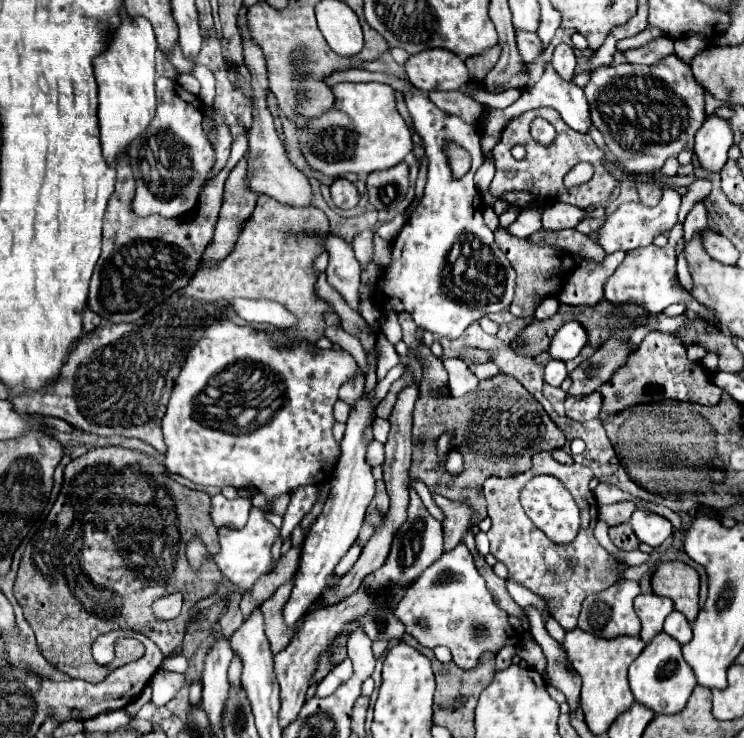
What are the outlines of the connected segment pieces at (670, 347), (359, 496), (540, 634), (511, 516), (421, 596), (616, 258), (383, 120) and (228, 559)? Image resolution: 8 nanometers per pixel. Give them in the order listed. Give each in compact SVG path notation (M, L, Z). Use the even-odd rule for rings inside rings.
M650 332L642 344L628 356L626 364L620 366L608 382L600 386L604 406L600 412L600 420L604 420L614 410L620 412L632 404L648 402L648 400L686 400L696 404L718 404L722 390L712 382L712 374L702 366L702 362L692 362L686 356L686 346L680 336L674 332Z
M374 390L364 392L362 398L356 400L354 408L350 410L350 418L346 422L346 434L342 438L342 454L338 458L334 476L330 480L330 484L332 484L330 496L324 504L322 514L316 518L316 522L310 526L310 530L304 538L298 568L294 574L294 588L292 588L288 602L282 608L282 618L284 618L286 626L296 624L310 610L310 606L316 602L316 598L326 588L326 580L334 572L334 566L340 562L340 558L348 552L348 548L358 538L366 508L368 508L370 500L374 498L374 478L370 472L370 464L366 462L368 442L364 438L366 428L372 426L372 420L376 416L374 412L376 412Z
M526 608L528 618L532 620L530 624L530 632L534 636L534 640L542 646L544 656L548 660L546 670L544 670L544 678L550 686L558 688L566 698L570 708L576 708L576 702L580 698L580 686L582 686L582 678L580 674L574 672L566 652L562 650L560 642L556 642L544 626L544 620L540 616L540 612L536 612L536 608Z
M542 450L532 456L530 470L508 478L490 476L484 482L486 510L488 516L492 518L492 528L488 530L490 554L506 564L508 580L530 588L532 592L544 596L550 602L550 612L564 630L576 628L580 606L586 596L602 592L614 584L612 576L608 576L608 552L594 538L594 524L598 520L598 510L596 510L596 498L588 488L592 476L594 476L592 470L588 470L586 466L576 462L570 466L560 464L558 460L552 458L548 450ZM538 474L556 476L568 488L568 492L574 496L580 508L580 520L582 520L580 532L576 540L572 540L570 544L552 544L546 538L546 534L540 528L536 528L536 524L526 516L520 504L522 486L528 484L528 480L532 480Z
M464 542L450 552L444 552L420 574L416 584L408 588L404 600L396 604L394 616L422 646L450 648L452 660L464 670L474 668L480 654L486 650L496 654L506 644L518 644L518 636L508 622L508 614L494 604L484 578L476 570L474 556Z
M624 252L606 254L602 262L582 260L578 268L570 274L568 282L560 292L562 304L572 306L594 306L604 298L604 284L614 274L614 270L624 260Z
M348 82L336 84L332 90L336 104L300 130L300 148L314 170L328 176L340 176L344 172L370 174L400 164L412 152L412 134L396 110L392 86L380 82Z
M250 508L250 516L244 528L230 528L230 526L222 526L218 528L218 536L220 536L220 546L222 550L214 556L218 568L222 570L222 574L238 588L238 590L250 590L254 586L254 582L270 572L274 568L272 564L272 556L270 556L270 548L274 544L274 540L278 538L278 528L274 528L268 520L266 520L266 510L264 508Z

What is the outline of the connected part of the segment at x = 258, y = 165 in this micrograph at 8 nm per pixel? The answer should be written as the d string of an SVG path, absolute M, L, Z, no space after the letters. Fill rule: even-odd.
M246 8L240 10L238 14L238 24L244 32L244 62L252 74L252 90L254 90L254 122L250 126L250 136L248 136L248 142L250 142L250 156L248 156L248 182L250 182L250 188L258 194L268 194L272 198L276 198L278 202L284 202L284 204L292 204L296 208L304 208L304 206L310 206L312 204L312 186L306 178L306 174L302 170L298 170L290 160L288 156L284 154L284 148L282 148L282 142L280 138L276 136L276 130L274 130L274 124L272 124L272 114L266 106L266 88L268 88L268 80L266 80L266 64L264 64L264 56L260 54L260 48L256 48L256 44L250 42L250 34L248 34L248 28L246 28Z

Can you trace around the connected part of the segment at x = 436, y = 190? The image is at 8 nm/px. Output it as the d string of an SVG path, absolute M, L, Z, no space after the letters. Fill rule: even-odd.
M414 90L412 94L404 94L406 106L410 110L410 116L414 120L416 132L424 140L424 148L428 154L428 182L424 196L420 204L416 206L412 218L404 224L400 234L392 242L392 260L388 268L384 270L382 278L378 278L376 284L376 300L382 306L382 310L394 310L394 312L408 312L412 314L414 322L442 338L456 340L464 334L464 330L482 318L484 314L500 312L512 304L514 290L516 290L516 272L508 264L508 258L504 258L504 252L494 244L492 230L484 224L482 220L482 196L480 190L474 186L472 176L478 170L478 166L484 162L484 156L480 152L480 126L470 126L462 122L458 116L446 114L440 108L436 108L428 94L422 90ZM454 142L462 146L470 156L472 156L472 168L462 176L460 180L454 178L450 164L448 164L448 154L446 146Z

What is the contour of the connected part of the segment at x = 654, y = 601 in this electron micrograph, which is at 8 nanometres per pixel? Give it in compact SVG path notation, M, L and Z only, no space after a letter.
M640 594L634 598L634 610L642 620L640 638L648 644L656 634L662 632L662 624L666 616L674 610L674 602L670 598L660 598L656 594Z

